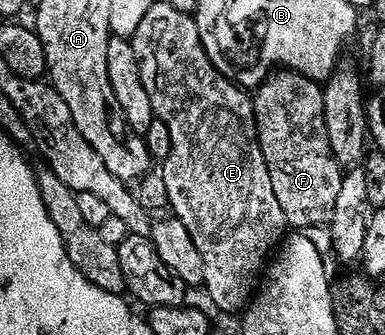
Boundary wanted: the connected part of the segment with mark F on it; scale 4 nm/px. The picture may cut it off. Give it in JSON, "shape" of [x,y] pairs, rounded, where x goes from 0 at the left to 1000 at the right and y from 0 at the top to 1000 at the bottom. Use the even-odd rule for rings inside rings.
{"shape":[[[719,206],[665,263],[655,299],[668,406],[743,669],[761,684],[862,669],[870,612],[881,600],[891,501],[868,469],[860,421],[849,409],[836,251],[771,212]]]}

